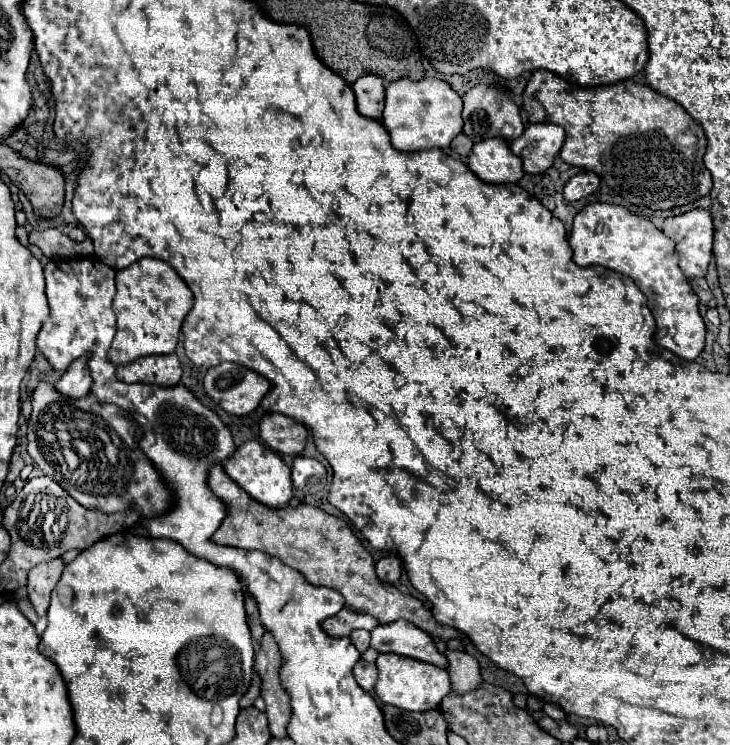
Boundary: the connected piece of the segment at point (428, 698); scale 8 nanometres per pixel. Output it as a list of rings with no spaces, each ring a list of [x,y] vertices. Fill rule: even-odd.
[[[381,653],[375,665],[379,669],[375,693],[387,705],[395,705],[405,711],[429,711],[435,709],[441,703],[441,699],[451,691],[451,681],[443,667],[393,655],[393,653]]]

